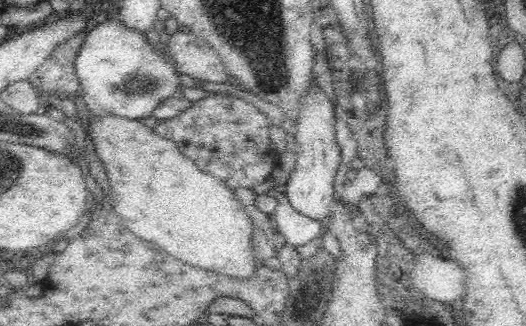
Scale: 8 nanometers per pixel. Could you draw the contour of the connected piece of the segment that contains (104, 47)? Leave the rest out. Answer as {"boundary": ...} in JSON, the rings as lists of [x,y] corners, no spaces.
{"boundary":[[[115,17],[87,34],[75,57],[75,73],[87,108],[96,117],[108,114],[133,120],[150,117],[161,100],[182,98],[174,60],[154,52],[148,37],[126,28]]]}

